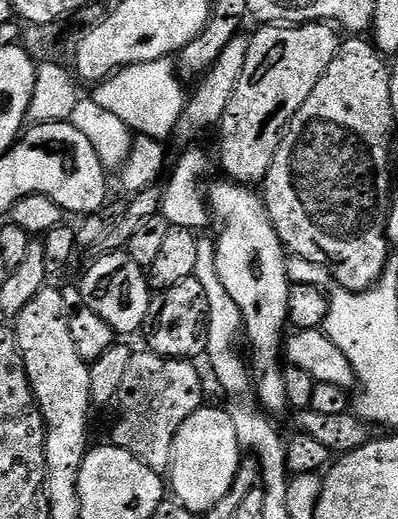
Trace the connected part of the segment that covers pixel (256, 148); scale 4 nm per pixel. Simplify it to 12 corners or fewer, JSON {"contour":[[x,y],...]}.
{"contour":[[331,24],[251,34],[218,165],[263,182],[342,44]]}

